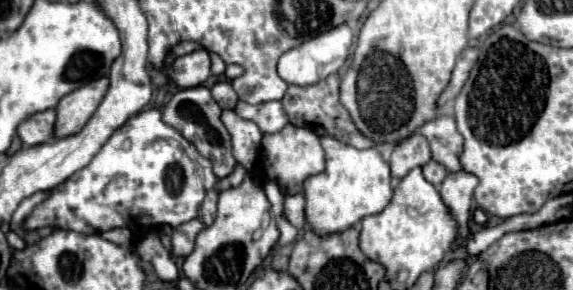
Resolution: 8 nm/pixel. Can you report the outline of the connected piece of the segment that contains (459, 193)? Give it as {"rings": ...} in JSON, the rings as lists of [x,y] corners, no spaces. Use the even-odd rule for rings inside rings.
{"rings":[[[456,172],[448,174],[446,180],[440,184],[440,196],[446,204],[448,212],[452,214],[456,222],[456,240],[452,244],[452,250],[456,250],[460,244],[464,244],[470,238],[470,222],[472,222],[472,194],[478,184],[478,178],[468,172]]]}

